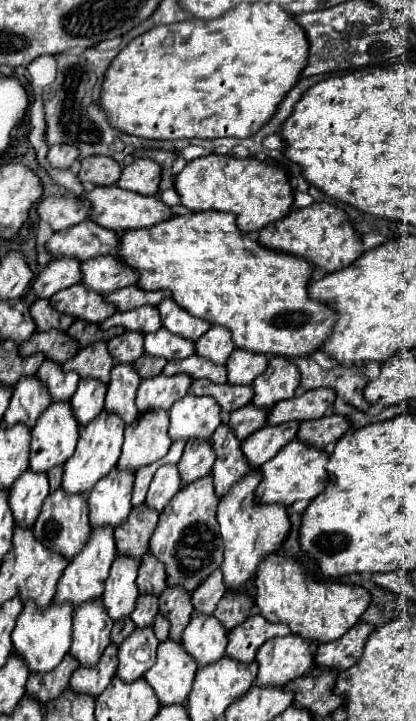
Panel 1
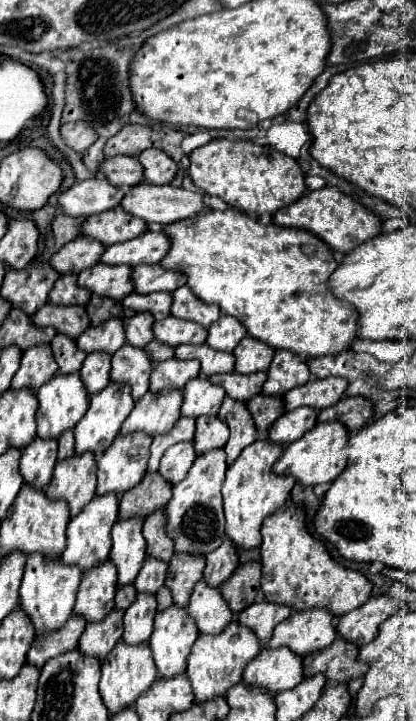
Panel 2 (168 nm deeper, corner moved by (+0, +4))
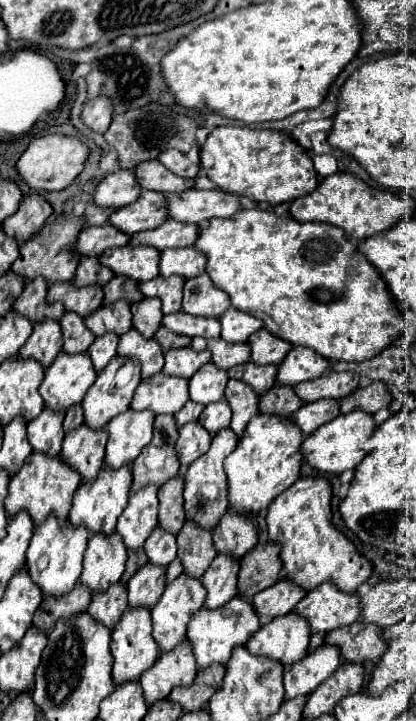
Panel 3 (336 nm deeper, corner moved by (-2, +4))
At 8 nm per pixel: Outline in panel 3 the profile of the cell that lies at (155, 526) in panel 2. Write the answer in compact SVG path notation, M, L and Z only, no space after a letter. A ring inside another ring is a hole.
M178 473L172 477L164 487L158 489L160 499L160 511L158 511L158 523L168 533L178 533L184 525L184 475Z

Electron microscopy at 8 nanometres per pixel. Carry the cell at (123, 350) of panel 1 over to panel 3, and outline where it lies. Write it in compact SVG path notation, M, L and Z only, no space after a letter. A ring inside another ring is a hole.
M142 299L140 303L132 305L132 315L134 315L134 327L146 337L154 337L162 323L162 309L160 309L160 299Z

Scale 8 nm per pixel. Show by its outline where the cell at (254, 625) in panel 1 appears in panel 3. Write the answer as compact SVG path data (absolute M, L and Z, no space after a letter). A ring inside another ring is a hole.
M282 577L280 581L276 581L276 585L260 591L254 597L252 605L260 619L274 619L290 613L304 595L306 591L302 587L292 583L288 577Z

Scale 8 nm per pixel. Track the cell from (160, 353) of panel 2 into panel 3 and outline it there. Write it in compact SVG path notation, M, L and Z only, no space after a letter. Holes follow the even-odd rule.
M164 325L156 331L154 337L156 337L156 341L160 341L160 345L164 347L164 351L168 351L168 349L178 349L178 347L188 347L190 341L192 341L192 337L174 335L174 333L168 331Z

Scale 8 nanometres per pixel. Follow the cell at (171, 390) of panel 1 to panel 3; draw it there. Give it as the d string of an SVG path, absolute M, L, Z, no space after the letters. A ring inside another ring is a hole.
M192 347L172 349L172 351L166 353L164 373L166 375L178 375L178 377L190 379L208 361L210 361L208 351L194 351Z

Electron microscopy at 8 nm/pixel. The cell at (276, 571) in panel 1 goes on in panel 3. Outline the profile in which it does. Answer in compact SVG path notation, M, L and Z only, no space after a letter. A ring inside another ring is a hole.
M300 477L292 487L288 487L288 491L280 493L268 507L266 523L268 523L270 541L282 545L282 553L280 553L280 557L284 561L282 571L286 573L288 579L292 579L302 589L310 591L324 581L332 581L342 591L354 593L370 577L372 563L356 549L356 545L340 529L334 527L330 501L332 501L332 487L330 487L328 479L324 479L324 477Z

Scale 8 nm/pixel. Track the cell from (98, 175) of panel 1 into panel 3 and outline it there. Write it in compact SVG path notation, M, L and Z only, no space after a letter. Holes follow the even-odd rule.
M144 161L134 167L134 173L144 189L152 189L158 193L180 193L186 189L194 189L194 179L184 179L168 171L160 161Z

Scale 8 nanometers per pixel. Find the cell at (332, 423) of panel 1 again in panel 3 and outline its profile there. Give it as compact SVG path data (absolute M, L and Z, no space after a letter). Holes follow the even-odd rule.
M370 383L368 387L358 387L352 395L344 397L340 401L340 411L342 413L350 413L356 409L368 411L368 413L376 413L382 407L390 405L390 393L386 383Z

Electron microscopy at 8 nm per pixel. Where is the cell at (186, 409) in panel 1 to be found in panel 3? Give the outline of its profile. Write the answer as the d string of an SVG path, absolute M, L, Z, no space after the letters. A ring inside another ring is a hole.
M212 361L196 371L190 379L190 399L202 405L220 401L228 383L228 373L220 371Z

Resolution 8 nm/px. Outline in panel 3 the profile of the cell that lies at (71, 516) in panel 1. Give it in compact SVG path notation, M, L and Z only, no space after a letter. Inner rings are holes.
M82 423L78 429L66 433L60 455L68 465L78 469L82 481L90 481L98 475L100 467L104 465L106 443L108 431L104 427L92 429Z

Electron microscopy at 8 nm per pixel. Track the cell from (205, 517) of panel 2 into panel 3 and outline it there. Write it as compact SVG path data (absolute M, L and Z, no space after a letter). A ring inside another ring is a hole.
M226 427L224 431L218 431L212 439L210 449L198 457L184 473L186 477L186 485L184 485L184 507L186 507L186 519L192 519L194 523L198 523L200 527L206 529L214 529L216 523L220 521L220 517L228 511L228 483L226 483L226 473L222 467L222 461L234 451L234 447L238 445L238 437L236 433Z

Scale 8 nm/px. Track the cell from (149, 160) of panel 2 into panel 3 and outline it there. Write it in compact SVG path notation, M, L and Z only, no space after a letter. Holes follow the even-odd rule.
M164 151L160 157L158 157L158 161L162 163L162 165L166 165L170 171L174 171L176 175L180 175L180 177L196 177L198 175L198 165L192 165L190 161L188 161L188 157L184 155L184 153L180 153L180 151Z

